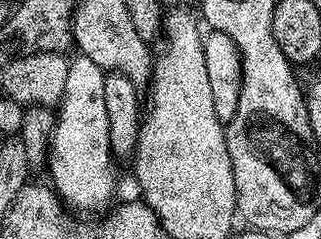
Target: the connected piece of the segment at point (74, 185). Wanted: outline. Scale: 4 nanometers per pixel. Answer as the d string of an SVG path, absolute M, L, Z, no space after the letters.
M78 53L75 56L70 59L62 102L56 108L54 132L50 138L48 156L51 179L49 182L52 184L54 194L71 212L102 213L115 202L116 156L108 137L108 109L104 109L104 81L107 72L86 55Z

